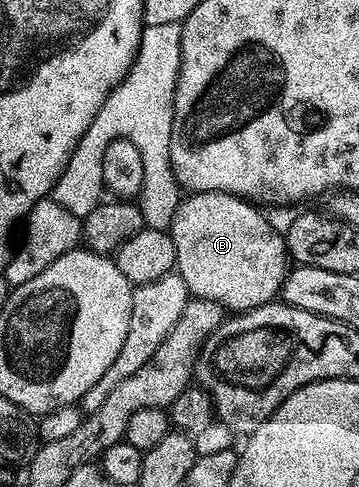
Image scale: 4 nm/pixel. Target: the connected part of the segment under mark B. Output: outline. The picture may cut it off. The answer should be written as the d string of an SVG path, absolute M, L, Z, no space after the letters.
M193 192L185 195L181 199L178 210L174 214L172 219L172 226L170 229L170 235L174 246L176 247L176 266L175 271L182 278L182 282L186 282L189 293L193 297L202 300L212 300L221 308L227 310L232 314L239 314L242 312L248 312L251 308L261 308L263 304L273 303L277 299L278 293L284 287L284 278L290 271L290 257L288 249L286 247L286 240L283 235L280 236L276 233L276 228L259 212L255 203L249 202L241 197L232 196L228 192Z

